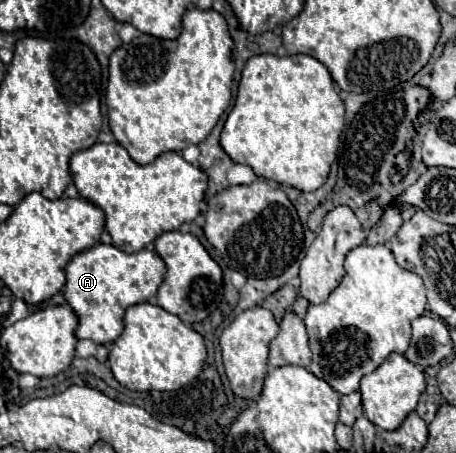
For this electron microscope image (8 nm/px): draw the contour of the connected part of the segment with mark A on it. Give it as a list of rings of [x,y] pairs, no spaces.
[[[100,244],[76,254],[66,266],[66,288],[64,298],[68,306],[78,316],[78,326],[74,336],[78,340],[92,340],[94,344],[110,346],[124,330],[122,316],[128,306],[150,302],[156,296],[158,286],[166,274],[162,258],[144,248],[134,254],[126,254],[112,244]]]

